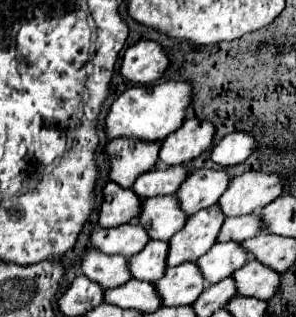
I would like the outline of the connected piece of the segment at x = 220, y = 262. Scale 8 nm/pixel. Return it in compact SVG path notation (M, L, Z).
M215 243L211 251L195 261L195 265L199 267L203 279L215 285L225 277L231 277L231 273L237 271L237 267L243 267L247 259L249 255L241 251L239 243Z

